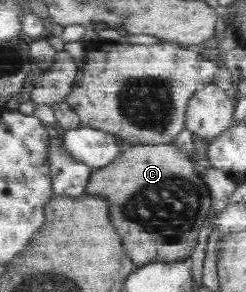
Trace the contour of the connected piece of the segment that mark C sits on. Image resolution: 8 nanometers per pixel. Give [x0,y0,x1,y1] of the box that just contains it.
[85,144,213,267]

